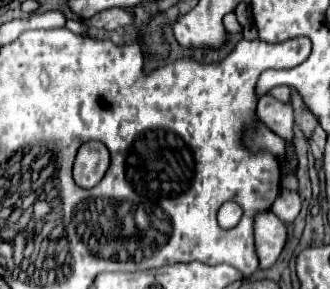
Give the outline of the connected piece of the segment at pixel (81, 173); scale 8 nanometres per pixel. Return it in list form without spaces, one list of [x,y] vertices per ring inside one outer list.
[[[88,141],[78,149],[74,163],[74,181],[80,187],[90,189],[102,179],[108,165],[110,165],[108,149],[100,141]]]

